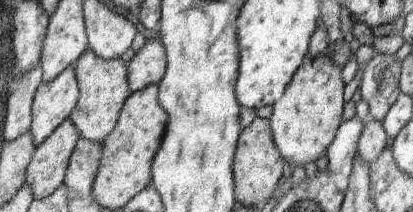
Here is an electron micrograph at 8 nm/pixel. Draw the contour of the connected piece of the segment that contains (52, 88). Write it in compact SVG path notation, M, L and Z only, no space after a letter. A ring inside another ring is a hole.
M68 66L56 79L48 83L42 82L37 87L29 127L29 134L36 147L69 118L79 95L78 82L72 66Z

